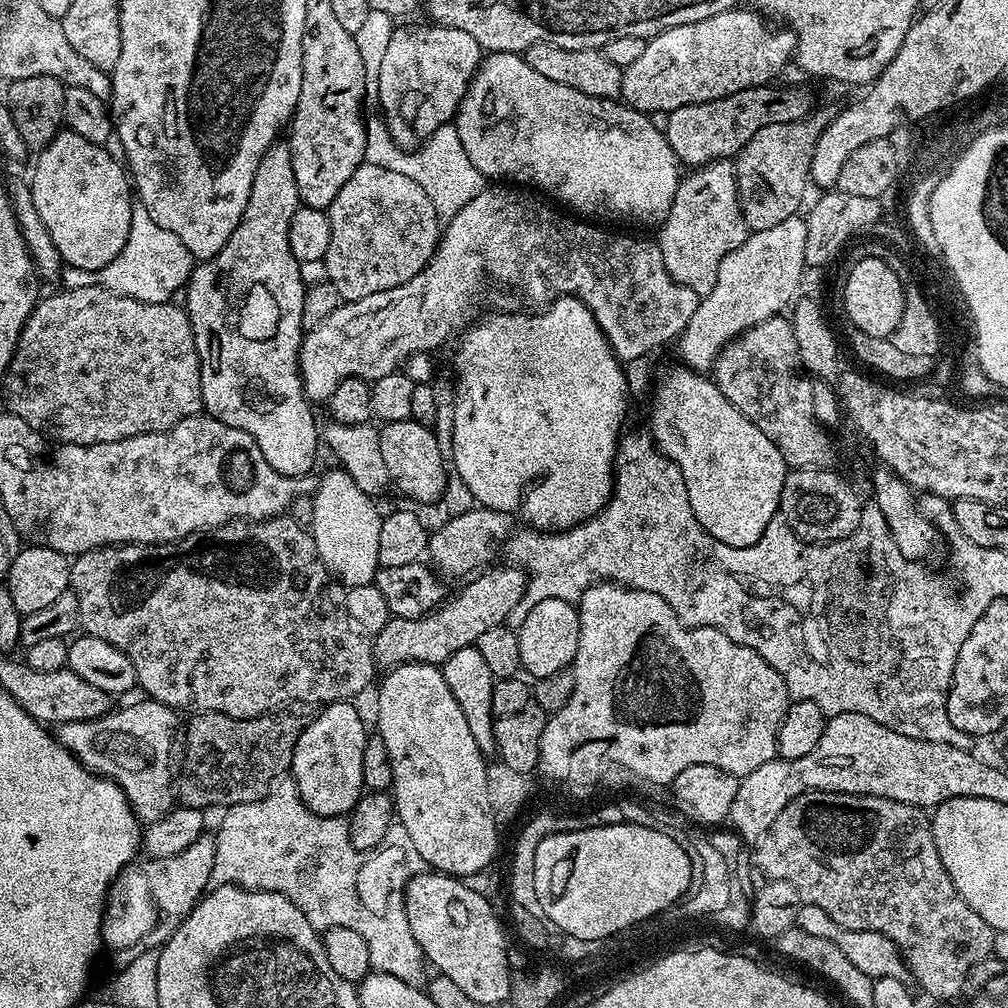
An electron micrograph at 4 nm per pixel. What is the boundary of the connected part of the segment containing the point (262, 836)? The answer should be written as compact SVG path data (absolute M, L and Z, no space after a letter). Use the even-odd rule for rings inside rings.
M288 774L278 777L262 798L233 804L225 807L223 812L220 829L214 833L213 885L234 884L262 892L277 892L294 902L294 906L303 910L304 915L317 925L337 924L350 930L360 928L368 940L376 940L368 951L380 952L372 966L375 971L394 974L394 978L409 982L425 979L424 951L410 930L406 910L396 912L396 924L384 920L388 932L384 932L384 940L380 940L380 936L372 936L372 932L380 932L380 928L372 928L372 924L376 924L372 904L368 904L364 912L360 912L360 904L356 904L356 872L344 876L344 856L352 856L352 852L348 852L348 822L345 817L314 814L314 810L300 800L298 786ZM336 880L340 880L344 888L352 888L352 892L340 896L340 900L336 900Z

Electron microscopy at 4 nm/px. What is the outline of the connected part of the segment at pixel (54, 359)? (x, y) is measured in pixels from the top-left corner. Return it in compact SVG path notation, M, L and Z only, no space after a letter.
M91 286L92 288L72 288L69 292L56 292L45 300L35 301L28 321L20 332L20 341L12 354L12 363L8 365L7 407L21 416L32 428L61 444L101 444L102 442L118 442L131 436L141 436L147 432L167 432L187 416L197 415L201 411L200 399L200 355L196 349L196 335L192 333L192 323L187 311L176 302L167 304L151 304L135 300L129 296L120 296L109 288Z

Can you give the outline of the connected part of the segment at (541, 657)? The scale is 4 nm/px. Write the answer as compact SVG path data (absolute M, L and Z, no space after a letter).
M550 594L540 600L526 622L518 629L518 650L520 667L529 677L543 678L565 671L575 661L576 652L580 649L580 613L575 603L567 604L559 600L556 594Z

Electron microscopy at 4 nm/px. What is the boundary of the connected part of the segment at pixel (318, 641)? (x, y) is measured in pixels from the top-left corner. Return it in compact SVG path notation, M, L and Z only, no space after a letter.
M281 514L279 516L270 516L263 520L253 520L251 522L229 522L221 524L219 528L215 529L214 536L216 536L216 568L212 565L212 560L204 552L199 552L196 548L180 548L184 546L160 546L152 547L142 544L121 544L119 546L109 546L106 548L95 548L92 552L83 552L81 556L75 557L71 561L70 567L72 569L72 582L70 585L71 591L76 593L78 598L78 606L80 607L80 624L83 631L89 636L103 636L105 640L112 641L113 644L130 650L130 655L136 665L136 683L142 689L145 688L147 695L151 699L156 700L160 704L165 704L167 708L173 710L181 710L185 708L188 714L195 714L197 712L221 712L227 716L233 716L239 720L245 720L251 716L265 716L268 712L275 712L283 709L285 706L292 706L295 700L301 700L304 704L316 704L315 706L323 706L325 704L335 704L337 700L351 701L352 696L356 696L368 683L372 680L372 675L378 672L378 665L374 655L374 644L371 639L358 626L358 622L354 622L354 618L350 618L350 614L346 608L346 598L348 593L343 584L335 579L328 567L322 562L322 558L318 554L318 546L314 542L311 531L302 526L298 526L298 522L292 520L288 514Z

